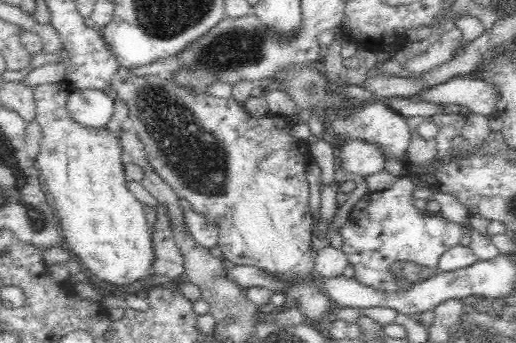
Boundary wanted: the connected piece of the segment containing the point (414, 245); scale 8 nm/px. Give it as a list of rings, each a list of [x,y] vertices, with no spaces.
[[[407,175],[398,176],[394,184],[390,188],[371,192],[363,195],[359,202],[352,208],[345,224],[341,227],[341,234],[344,238],[342,250],[346,252],[349,262],[355,269],[355,276],[360,283],[364,285],[373,285],[378,289],[387,289],[388,291],[400,289],[400,287],[408,286],[408,283],[392,282],[385,275],[385,267],[393,262],[414,262],[428,267],[437,267],[437,261],[446,251],[455,245],[458,245],[460,237],[464,235],[460,224],[444,219],[439,213],[427,213],[418,210],[414,205],[412,196],[415,189],[415,182]]]

